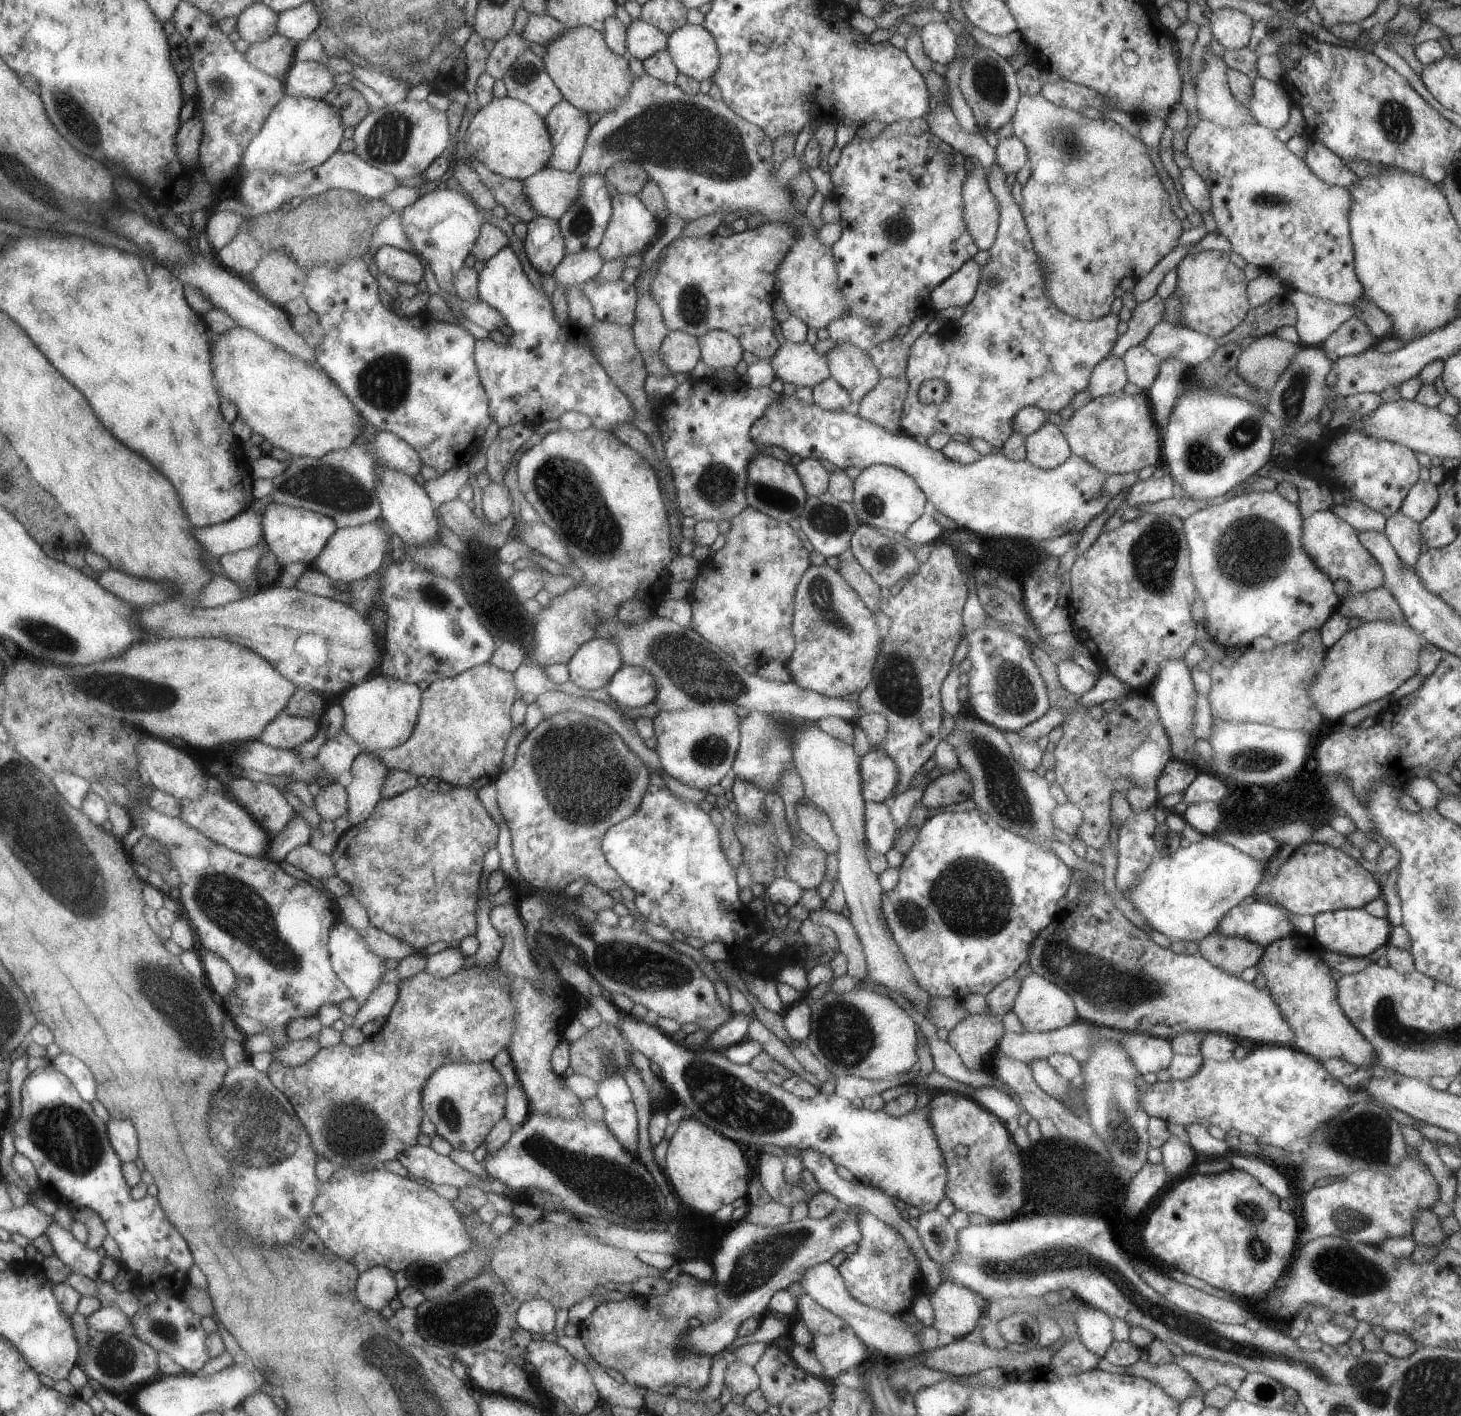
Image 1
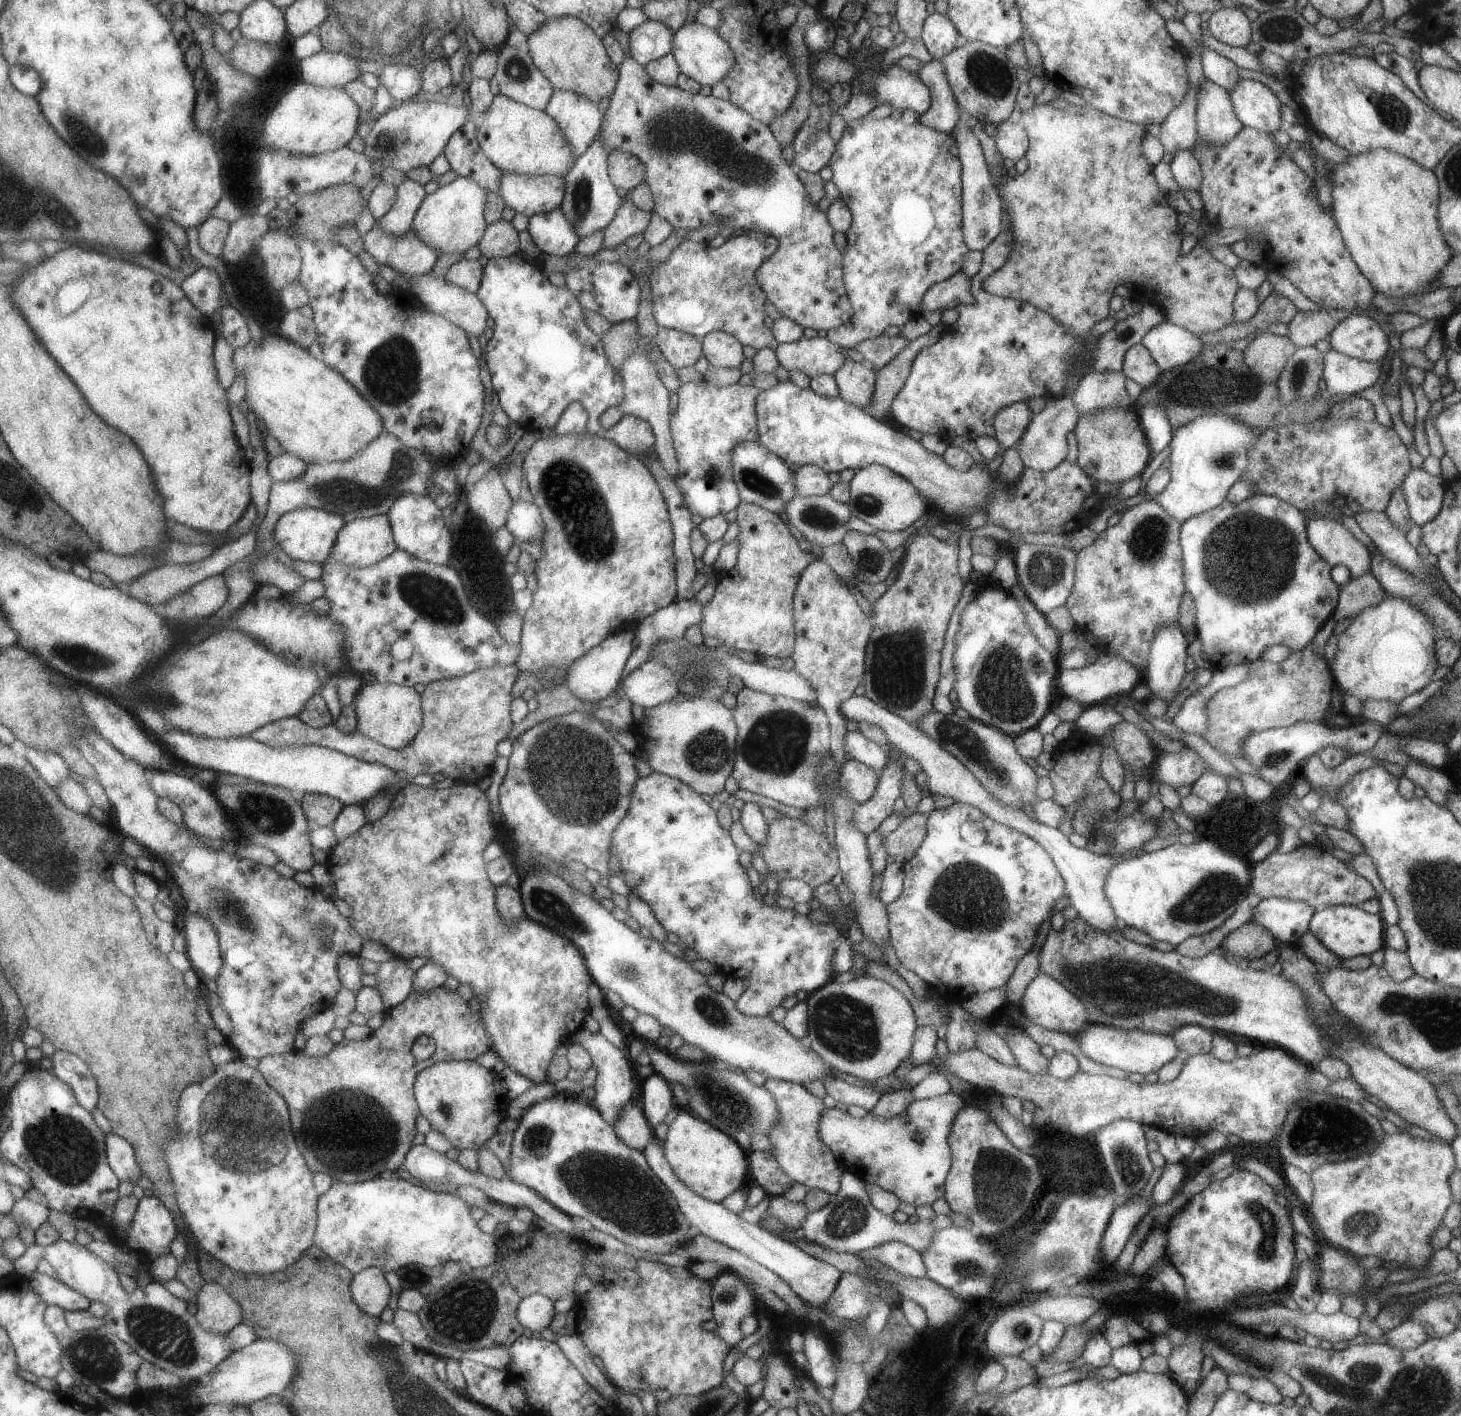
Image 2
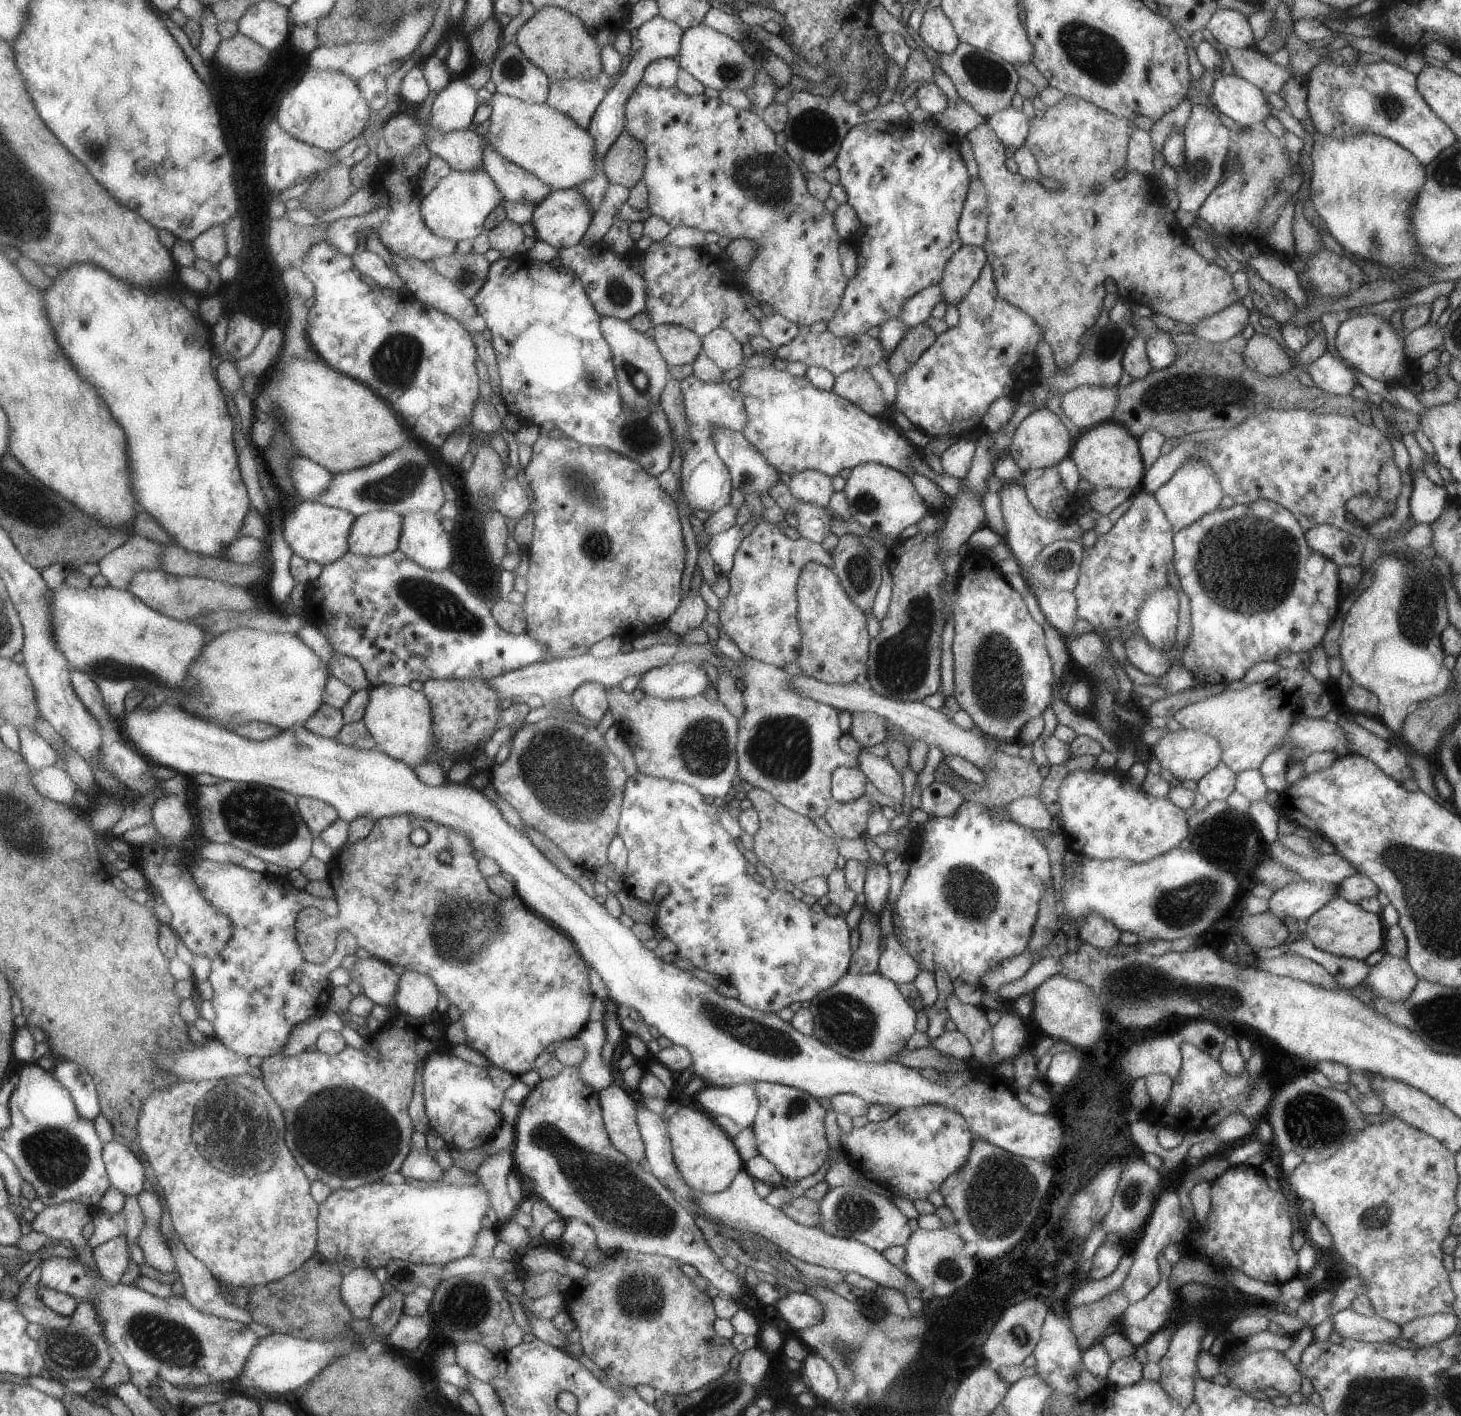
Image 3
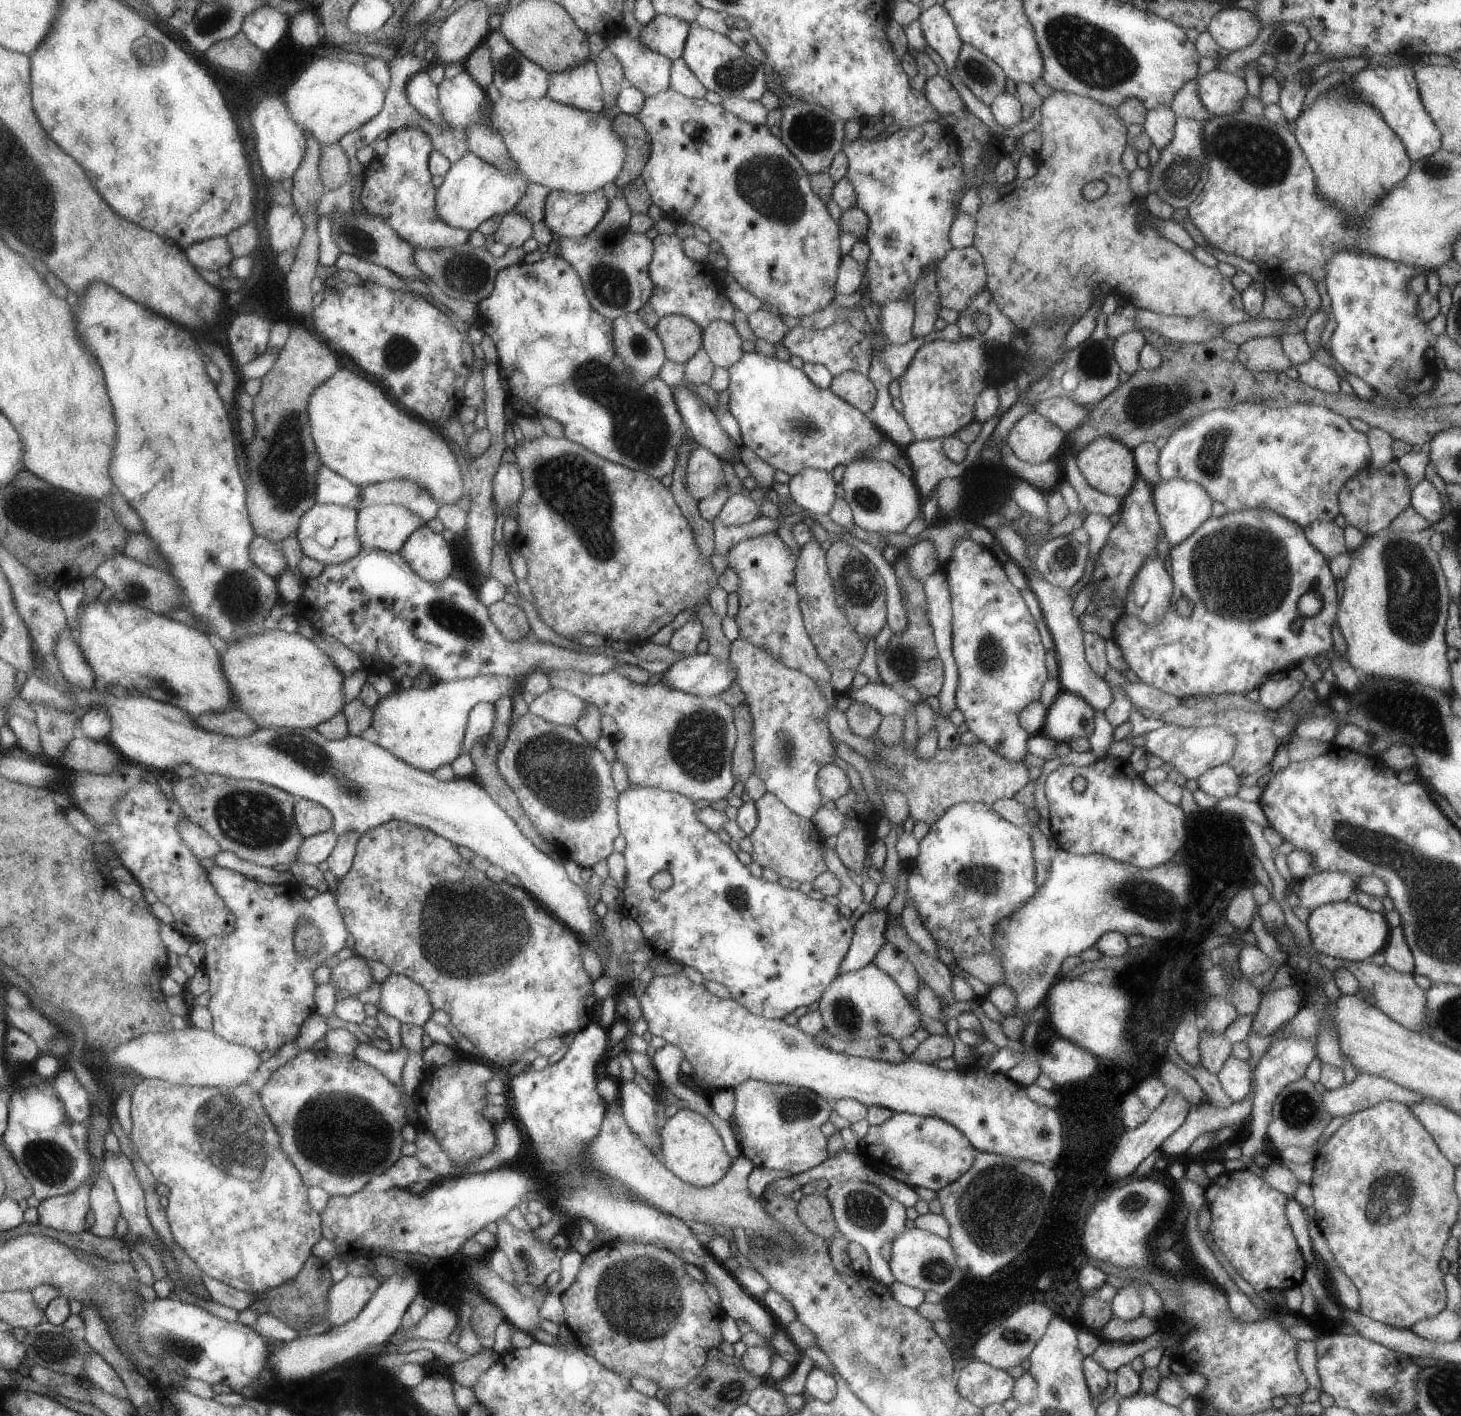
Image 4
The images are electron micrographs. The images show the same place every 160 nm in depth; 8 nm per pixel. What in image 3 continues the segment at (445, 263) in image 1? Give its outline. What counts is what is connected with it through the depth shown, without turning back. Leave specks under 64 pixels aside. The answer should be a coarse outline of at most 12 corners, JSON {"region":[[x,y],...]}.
{"region":[[482,168],[422,196],[436,236],[474,241],[504,198]]}

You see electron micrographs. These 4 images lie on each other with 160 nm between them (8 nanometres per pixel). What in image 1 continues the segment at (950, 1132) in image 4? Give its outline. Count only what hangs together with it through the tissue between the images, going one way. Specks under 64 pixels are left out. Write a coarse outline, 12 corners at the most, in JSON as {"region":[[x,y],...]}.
{"region":[[618,1011],[689,1115],[815,1150],[921,1212],[945,1198],[929,1106],[801,1099],[722,1049]]}

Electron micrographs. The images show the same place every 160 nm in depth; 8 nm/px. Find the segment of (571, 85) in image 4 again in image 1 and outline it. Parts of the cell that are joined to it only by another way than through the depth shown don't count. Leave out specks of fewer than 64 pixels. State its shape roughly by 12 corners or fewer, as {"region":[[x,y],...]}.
{"region":[[568,100],[544,118],[554,152],[548,166],[577,173],[588,112]]}

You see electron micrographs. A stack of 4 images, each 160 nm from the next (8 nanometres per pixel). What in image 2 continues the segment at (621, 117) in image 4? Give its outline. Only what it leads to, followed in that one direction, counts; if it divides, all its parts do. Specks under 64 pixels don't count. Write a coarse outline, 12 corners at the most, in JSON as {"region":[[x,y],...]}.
{"region":[[614,150],[607,158],[612,184],[626,192],[645,181],[634,155]]}

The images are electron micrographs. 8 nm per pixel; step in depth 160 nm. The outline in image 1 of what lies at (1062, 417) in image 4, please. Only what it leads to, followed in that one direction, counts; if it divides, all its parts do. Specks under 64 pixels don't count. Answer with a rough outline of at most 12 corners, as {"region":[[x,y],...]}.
{"region":[[1109,355],[1094,368],[1086,390],[1094,398],[1122,392],[1123,358]]}

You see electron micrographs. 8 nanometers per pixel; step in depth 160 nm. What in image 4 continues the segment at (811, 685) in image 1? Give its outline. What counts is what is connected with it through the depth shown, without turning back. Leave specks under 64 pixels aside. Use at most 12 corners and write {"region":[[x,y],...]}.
{"region":[[801,547],[795,577],[820,660],[856,672],[866,646],[838,606],[827,554]]}

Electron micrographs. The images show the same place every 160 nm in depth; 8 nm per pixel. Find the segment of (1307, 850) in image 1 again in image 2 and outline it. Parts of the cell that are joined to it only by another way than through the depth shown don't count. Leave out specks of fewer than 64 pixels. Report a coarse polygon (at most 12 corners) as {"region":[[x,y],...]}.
{"region":[[1316,842],[1253,864],[1261,900],[1315,912],[1378,896],[1367,878]]}

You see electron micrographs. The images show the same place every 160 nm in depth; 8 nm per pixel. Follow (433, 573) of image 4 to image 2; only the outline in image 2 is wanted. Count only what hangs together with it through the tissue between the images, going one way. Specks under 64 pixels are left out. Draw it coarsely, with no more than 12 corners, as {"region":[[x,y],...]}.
{"region":[[402,493],[387,512],[398,545],[448,564],[453,548],[442,509]]}

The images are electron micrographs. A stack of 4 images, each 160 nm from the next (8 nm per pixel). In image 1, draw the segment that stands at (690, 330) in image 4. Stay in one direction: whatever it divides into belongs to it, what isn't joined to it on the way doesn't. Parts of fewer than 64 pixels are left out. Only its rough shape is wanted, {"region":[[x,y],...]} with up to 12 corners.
{"region":[[669,330],[660,358],[672,373],[701,360],[699,338]]}

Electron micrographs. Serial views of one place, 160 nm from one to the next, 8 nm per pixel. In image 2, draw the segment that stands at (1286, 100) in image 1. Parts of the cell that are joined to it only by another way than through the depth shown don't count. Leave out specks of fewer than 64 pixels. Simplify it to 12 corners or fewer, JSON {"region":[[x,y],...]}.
{"region":[[1260,81],[1230,93],[1243,126],[1282,128],[1283,102]]}

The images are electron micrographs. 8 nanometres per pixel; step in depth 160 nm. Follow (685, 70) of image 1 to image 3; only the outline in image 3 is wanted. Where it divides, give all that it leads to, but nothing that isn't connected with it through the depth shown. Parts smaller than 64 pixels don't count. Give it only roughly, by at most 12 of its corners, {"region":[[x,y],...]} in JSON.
{"region":[[703,22],[683,32],[681,69],[705,87],[743,91],[756,59]]}

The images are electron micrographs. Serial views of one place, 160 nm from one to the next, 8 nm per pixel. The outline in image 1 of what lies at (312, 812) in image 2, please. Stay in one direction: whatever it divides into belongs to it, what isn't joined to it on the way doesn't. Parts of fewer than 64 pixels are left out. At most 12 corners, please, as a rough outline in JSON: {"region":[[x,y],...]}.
{"region":[[334,782],[314,791],[321,820],[336,821],[348,811],[344,786]]}

